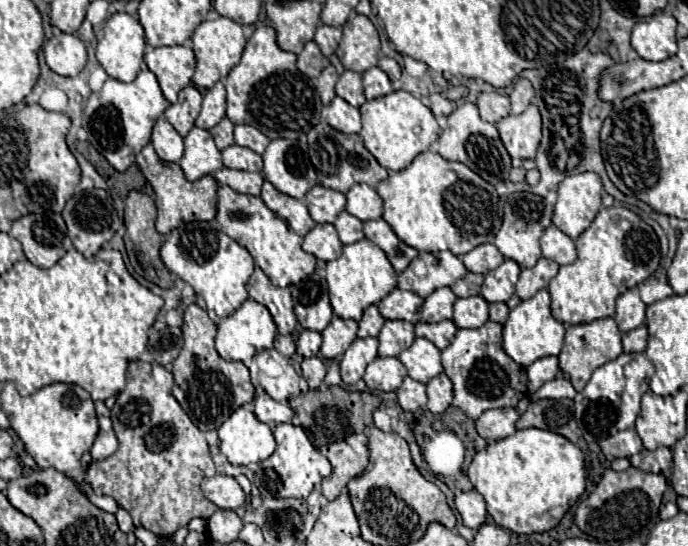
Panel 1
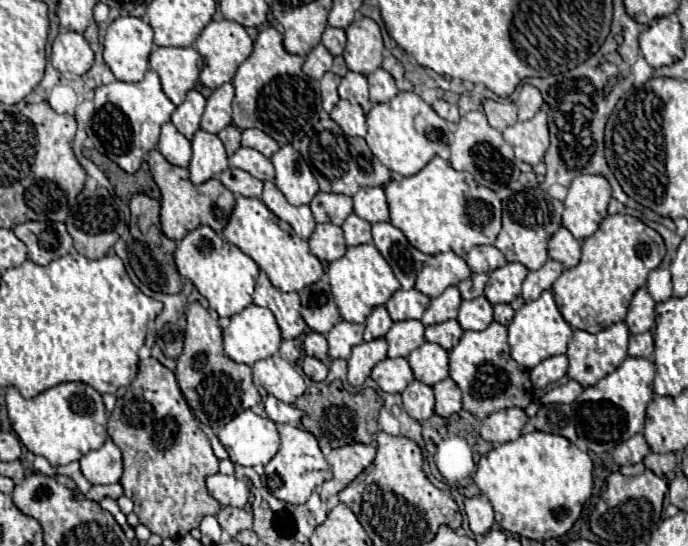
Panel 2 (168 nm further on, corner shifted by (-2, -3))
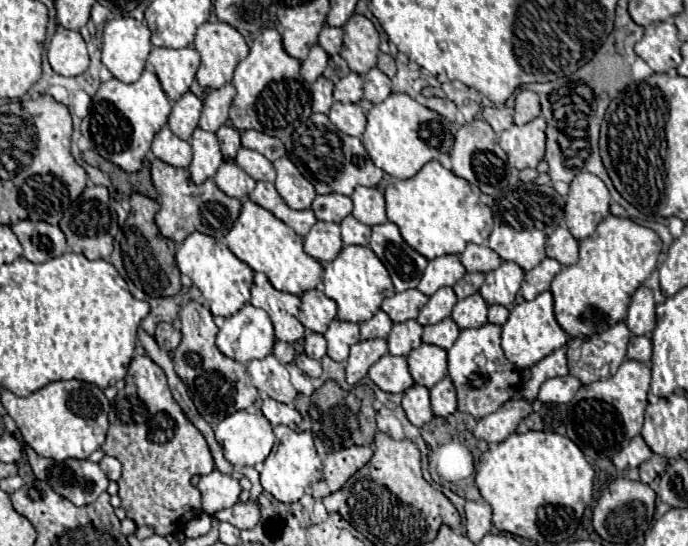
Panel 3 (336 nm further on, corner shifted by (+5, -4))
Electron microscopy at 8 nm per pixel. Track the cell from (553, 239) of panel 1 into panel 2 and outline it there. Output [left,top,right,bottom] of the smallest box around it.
[548,226,580,268]

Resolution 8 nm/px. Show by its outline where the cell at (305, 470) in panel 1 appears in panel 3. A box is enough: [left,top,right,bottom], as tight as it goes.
[261,425,323,503]

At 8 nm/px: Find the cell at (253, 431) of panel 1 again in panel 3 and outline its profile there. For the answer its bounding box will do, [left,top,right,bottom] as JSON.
[215,411,273,469]

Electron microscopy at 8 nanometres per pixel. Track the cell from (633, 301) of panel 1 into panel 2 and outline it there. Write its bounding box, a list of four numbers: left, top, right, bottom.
[626,288,656,334]

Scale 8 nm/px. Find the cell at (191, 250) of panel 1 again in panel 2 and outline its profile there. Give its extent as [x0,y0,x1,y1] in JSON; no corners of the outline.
[174,226,260,316]

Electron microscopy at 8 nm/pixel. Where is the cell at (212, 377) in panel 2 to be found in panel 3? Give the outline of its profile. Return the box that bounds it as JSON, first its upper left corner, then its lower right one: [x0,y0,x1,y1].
[173,301,257,425]

